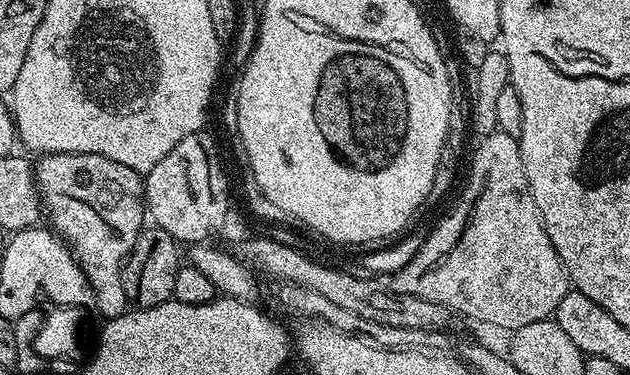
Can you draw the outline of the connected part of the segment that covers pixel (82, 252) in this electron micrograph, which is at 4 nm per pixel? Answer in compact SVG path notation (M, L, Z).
M49 152L41 155L35 161L34 175L43 215L46 220L48 216L47 223L51 231L67 244L68 249L72 251L72 257L86 274L96 295L95 311L101 312L105 321L113 320L114 317L129 311L126 290L122 286L122 270L129 250L146 224L144 176L130 170L130 166L122 166L122 162L110 162L110 158L102 158L100 154L77 152Z

